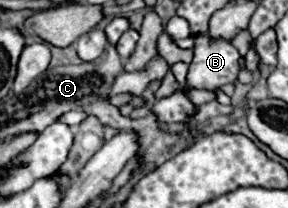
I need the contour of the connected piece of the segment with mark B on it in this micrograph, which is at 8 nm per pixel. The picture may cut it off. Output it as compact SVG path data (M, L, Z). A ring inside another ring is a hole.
M206 34L196 36L194 60L190 64L186 86L188 88L220 88L222 84L236 82L240 70L240 54L226 40L210 40Z

